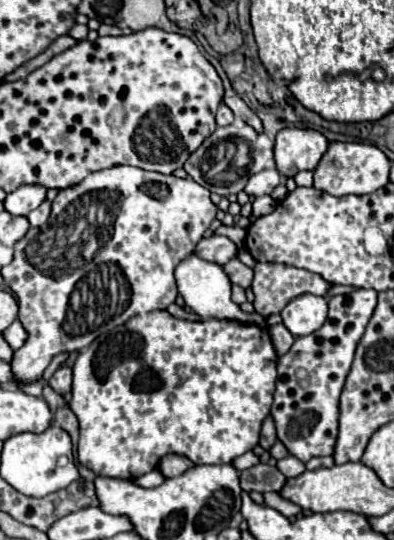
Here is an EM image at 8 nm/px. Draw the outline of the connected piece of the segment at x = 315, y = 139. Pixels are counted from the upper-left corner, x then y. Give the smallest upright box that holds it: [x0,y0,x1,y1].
[274,127,328,177]

